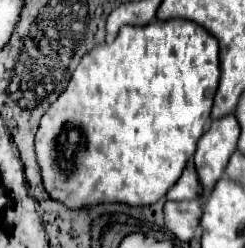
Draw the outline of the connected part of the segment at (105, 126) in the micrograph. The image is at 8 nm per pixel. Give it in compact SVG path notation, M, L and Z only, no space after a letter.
M183 19L153 21L143 27L123 25L113 43L97 45L97 47L93 47L93 51L89 51L81 59L67 89L57 97L57 101L41 117L41 125L39 125L39 131L35 137L35 151L37 151L37 161L41 167L45 189L49 191L49 195L53 199L63 201L71 209L77 209L83 205L93 205L93 203L103 203L103 201L119 201L119 203L129 203L129 205L151 205L151 203L159 201L169 191L169 187L173 187L177 183L187 161L195 155L197 141L201 139L205 125L211 117L213 97L219 87L219 79L221 79L219 41L215 41L215 37L211 37L211 33L207 29L203 29L201 25L195 25L193 21L183 21Z

